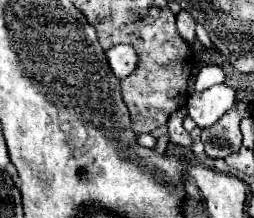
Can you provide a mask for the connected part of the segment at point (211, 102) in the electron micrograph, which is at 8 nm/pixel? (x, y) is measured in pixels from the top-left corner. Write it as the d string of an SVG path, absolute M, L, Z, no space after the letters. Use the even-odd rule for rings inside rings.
M214 85L188 99L188 115L200 129L214 125L236 103L234 89L228 85Z

